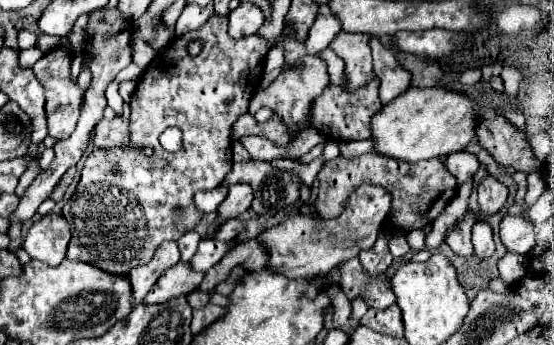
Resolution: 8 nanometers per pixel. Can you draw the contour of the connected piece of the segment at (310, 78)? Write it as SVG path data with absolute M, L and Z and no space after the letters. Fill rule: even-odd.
M288 35L286 43L284 43L284 51L286 51L286 63L292 63L296 67L292 71L282 73L268 89L256 91L254 97L252 97L252 101L250 101L250 109L248 111L250 111L250 115L254 115L260 107L270 107L278 115L284 117L284 121L286 121L288 127L304 129L304 127L308 127L308 119L306 119L308 113L306 111L310 111L310 105L312 105L314 97L318 97L324 91L324 87L328 85L326 63L320 57L316 57L316 55L308 57L306 49L304 49L304 43L292 39L292 35Z

